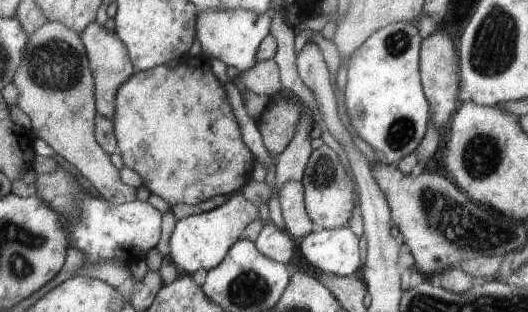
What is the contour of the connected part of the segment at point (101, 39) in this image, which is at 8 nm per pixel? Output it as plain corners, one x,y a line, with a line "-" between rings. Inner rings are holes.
91,23
85,31
79,35
85,50
87,59
89,60
89,69
94,79
95,100
97,100
97,112
109,120
113,120
117,114
117,95
119,88
131,78
133,70
133,62
130,54
126,50
126,45
123,44
115,31
109,32
105,26
98,23

